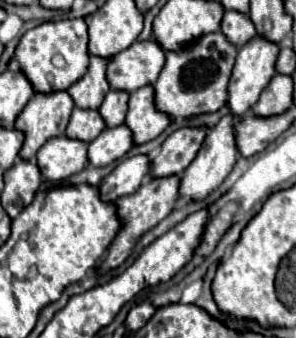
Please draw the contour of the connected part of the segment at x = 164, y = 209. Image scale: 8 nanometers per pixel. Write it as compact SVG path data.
M176 175L174 177L166 177L166 179L150 179L150 181L146 179L146 181L142 181L142 185L140 185L140 189L136 193L120 197L120 199L114 201L116 215L120 219L120 231L116 233L114 241L110 243L106 259L96 269L98 275L106 275L108 271L120 267L128 259L128 255L132 253L132 249L138 243L138 239L146 231L150 231L154 225L158 225L174 209L176 199L178 199L178 183L180 183L180 179Z

